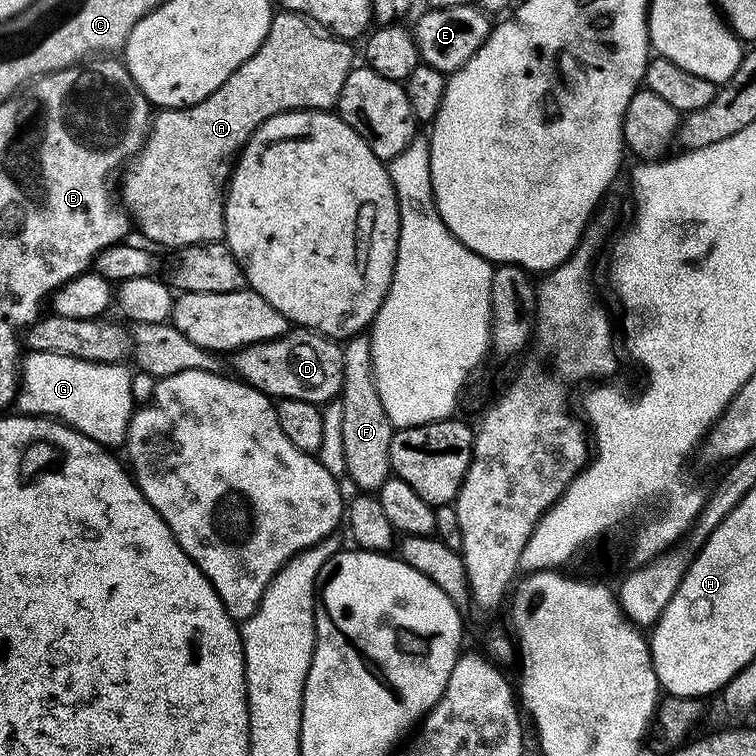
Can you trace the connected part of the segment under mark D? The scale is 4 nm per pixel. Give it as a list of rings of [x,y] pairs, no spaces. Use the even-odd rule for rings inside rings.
[[[289,330],[275,340],[247,344],[235,353],[235,375],[273,398],[304,400],[324,406],[340,394],[344,350],[333,337],[315,330]],[[296,331],[296,332],[295,332]]]

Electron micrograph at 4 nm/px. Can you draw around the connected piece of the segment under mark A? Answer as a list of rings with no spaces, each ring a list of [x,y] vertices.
[[[277,11],[262,46],[249,60],[242,62],[242,66],[238,66],[238,70],[234,70],[234,74],[230,74],[228,81],[218,86],[214,94],[197,104],[189,104],[187,108],[155,113],[143,147],[136,152],[130,167],[123,173],[122,204],[131,223],[140,227],[146,239],[175,250],[223,241],[224,198],[234,157],[255,134],[257,126],[271,116],[301,110],[335,109],[340,103],[342,86],[354,67],[352,48],[349,41],[321,30],[306,16]]]

